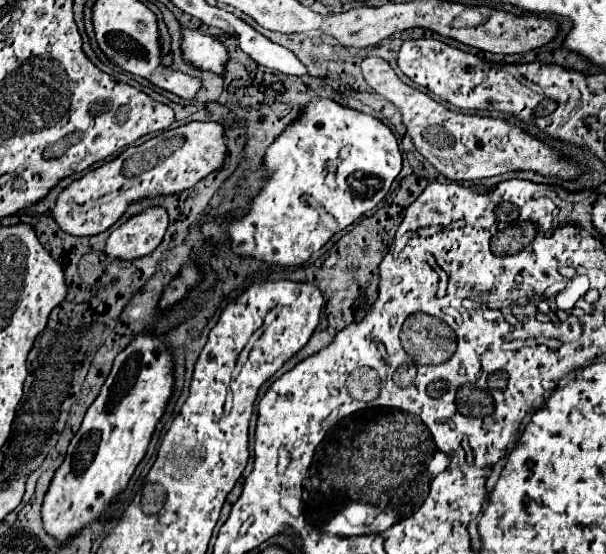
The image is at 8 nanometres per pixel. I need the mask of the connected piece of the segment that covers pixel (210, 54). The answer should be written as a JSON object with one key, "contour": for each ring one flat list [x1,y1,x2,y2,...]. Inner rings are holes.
{"contour":[[182,27,180,33,182,33,180,49,182,49,182,59,186,63,190,63,200,71,224,75,230,55,228,49,218,39,188,27]]}

